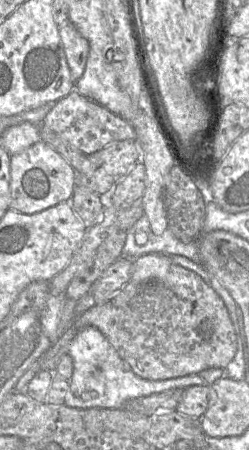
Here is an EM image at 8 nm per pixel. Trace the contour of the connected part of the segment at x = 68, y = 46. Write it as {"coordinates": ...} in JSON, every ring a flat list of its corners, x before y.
{"coordinates":[[71,22,59,26,59,36,71,78,73,82,76,82,84,72,89,53,89,43]]}

